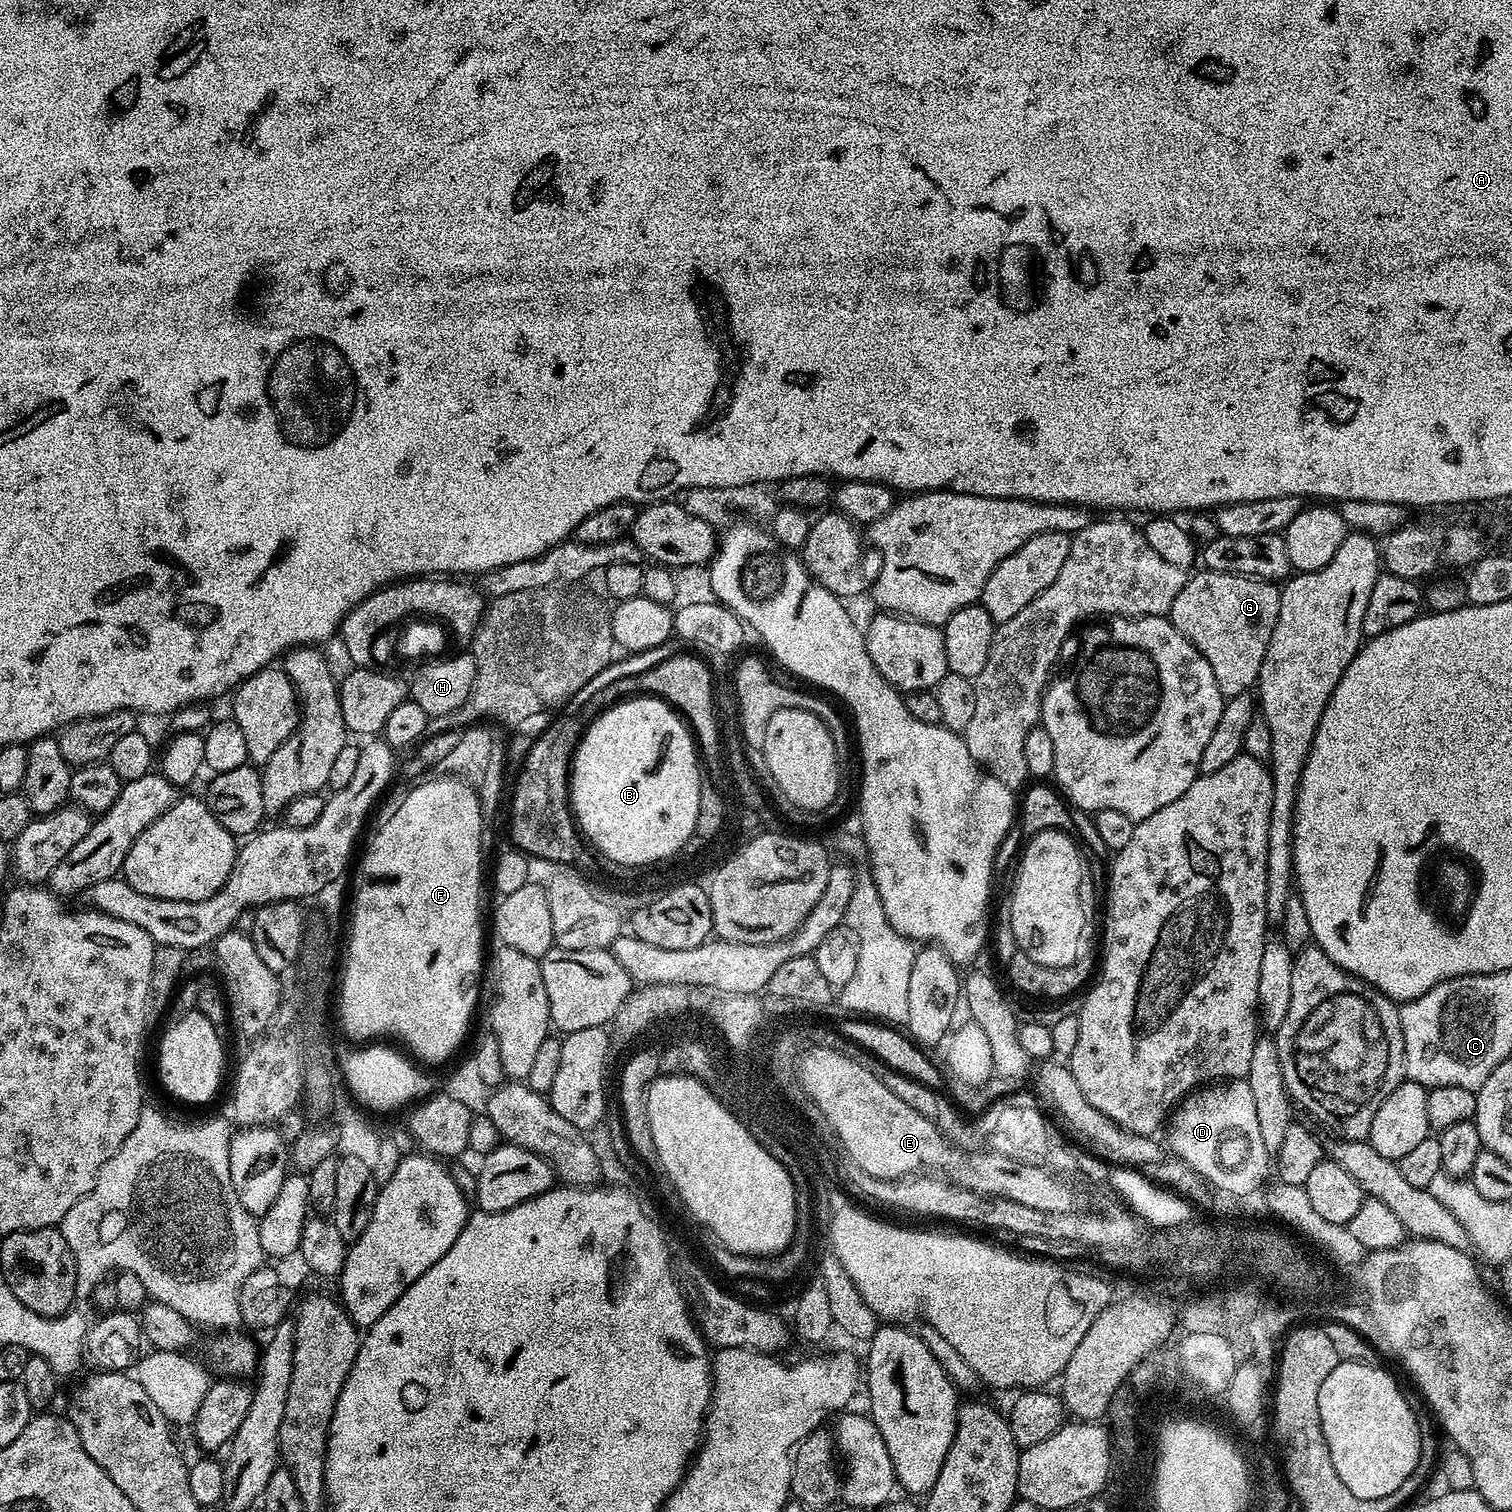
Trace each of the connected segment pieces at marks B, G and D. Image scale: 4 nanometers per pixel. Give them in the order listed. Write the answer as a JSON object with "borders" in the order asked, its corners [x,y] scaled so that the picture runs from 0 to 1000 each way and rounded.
{"borders":[[[[431,460],[423,462],[416,462],[411,463],[409,466],[405,466],[392,476],[389,481],[384,493],[381,494],[381,499],[378,504],[377,511],[377,532],[380,535],[380,542],[382,548],[389,552],[391,560],[394,563],[401,563],[404,564],[407,569],[425,569],[431,569],[439,564],[443,563],[455,552],[458,548],[458,540],[460,539],[460,522],[463,513],[464,513],[464,505],[462,502],[462,493],[456,483],[454,478],[451,476],[449,471],[444,466],[433,462]]],[[[794,377],[792,381],[786,380],[782,390],[779,390],[779,396],[776,396],[774,409],[779,419],[784,421],[794,431],[795,435],[800,438],[800,443],[803,443],[803,451],[806,451],[806,456],[810,461],[814,462],[822,460],[831,454],[835,443],[835,435],[837,435],[837,427],[840,427],[843,411],[845,411],[846,400],[847,389],[842,384]]],[[[825,714],[804,716],[786,722],[774,736],[771,743],[772,749],[772,757],[775,759],[774,764],[784,769],[803,785],[823,790],[830,785],[835,784],[839,780],[840,763],[835,755],[835,747],[832,747],[832,734],[829,731],[829,724]]]]}

